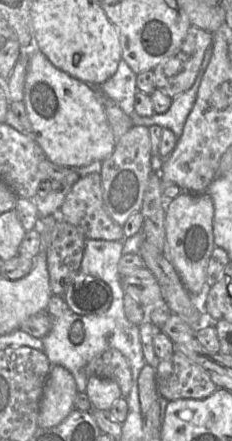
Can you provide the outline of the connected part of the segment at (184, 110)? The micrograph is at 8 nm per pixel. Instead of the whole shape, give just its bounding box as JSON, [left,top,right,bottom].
[129,45,213,139]

